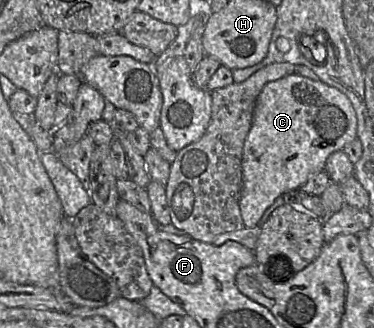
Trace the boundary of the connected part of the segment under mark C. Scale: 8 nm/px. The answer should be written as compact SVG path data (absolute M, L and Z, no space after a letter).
M290 74L265 84L254 108L253 121L242 155L242 187L239 208L245 227L260 226L260 220L274 200L288 190L299 189L307 179L324 169L327 157L356 137L357 118L349 98L321 80Z

